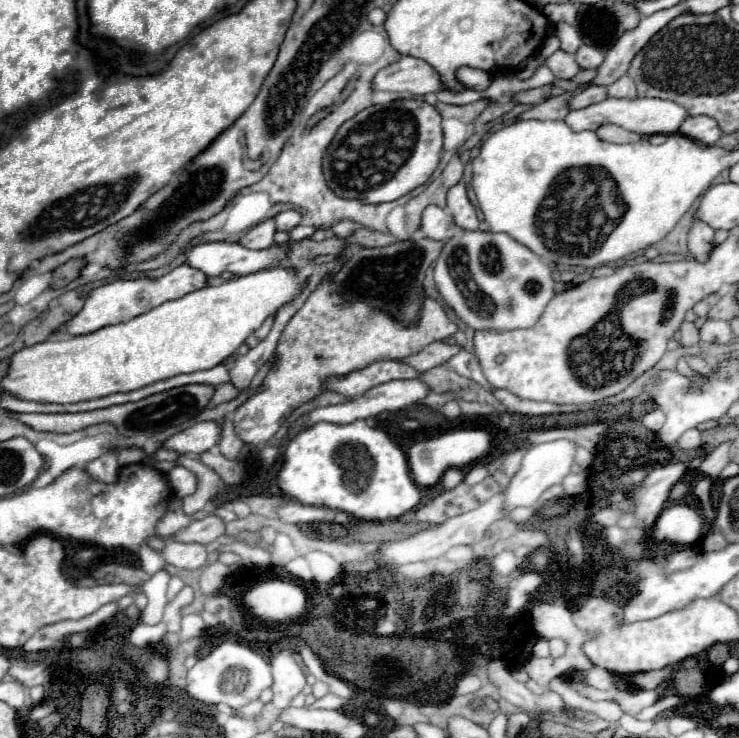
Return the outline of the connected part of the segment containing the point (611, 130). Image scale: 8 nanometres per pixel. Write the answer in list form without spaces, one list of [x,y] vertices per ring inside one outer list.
[[[600,126],[600,130],[596,130],[598,138],[600,140],[606,140],[606,142],[614,142],[614,144],[626,144],[626,142],[638,142],[642,136],[636,134],[636,132],[628,132],[620,126]]]

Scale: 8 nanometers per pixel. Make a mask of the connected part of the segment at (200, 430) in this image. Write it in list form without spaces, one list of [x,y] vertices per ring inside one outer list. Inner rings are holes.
[[[196,422],[162,442],[162,448],[178,454],[202,454],[216,446],[222,428],[216,422]]]

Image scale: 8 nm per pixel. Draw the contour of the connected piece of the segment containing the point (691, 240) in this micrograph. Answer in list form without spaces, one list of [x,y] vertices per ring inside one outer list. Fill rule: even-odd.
[[[696,220],[688,232],[688,248],[690,248],[692,258],[696,258],[700,262],[704,258],[708,258],[708,254],[712,250],[712,238],[714,238],[714,230],[706,222]]]

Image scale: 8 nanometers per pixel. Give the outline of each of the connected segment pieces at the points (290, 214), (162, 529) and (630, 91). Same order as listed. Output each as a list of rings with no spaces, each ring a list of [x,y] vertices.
[[[286,210],[286,212],[280,212],[278,216],[274,216],[274,224],[276,224],[276,230],[292,230],[294,226],[300,224],[300,214],[296,210]]]
[[[172,498],[172,502],[168,504],[168,510],[164,514],[164,518],[156,524],[156,536],[158,538],[168,538],[168,536],[172,536],[176,532],[186,530],[190,522],[192,522],[192,516],[184,514],[182,500],[180,498]]]
[[[622,76],[606,90],[608,90],[608,96],[612,96],[612,98],[636,98],[636,86],[630,76]]]

